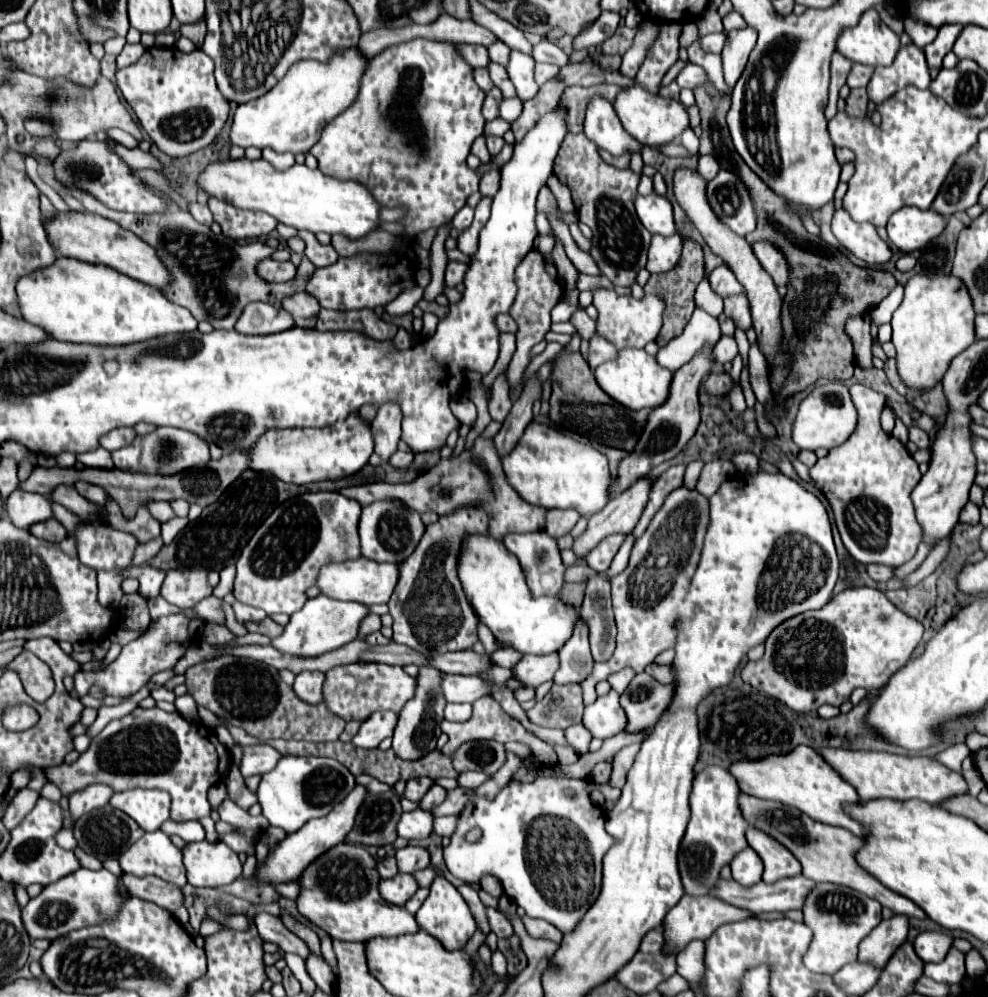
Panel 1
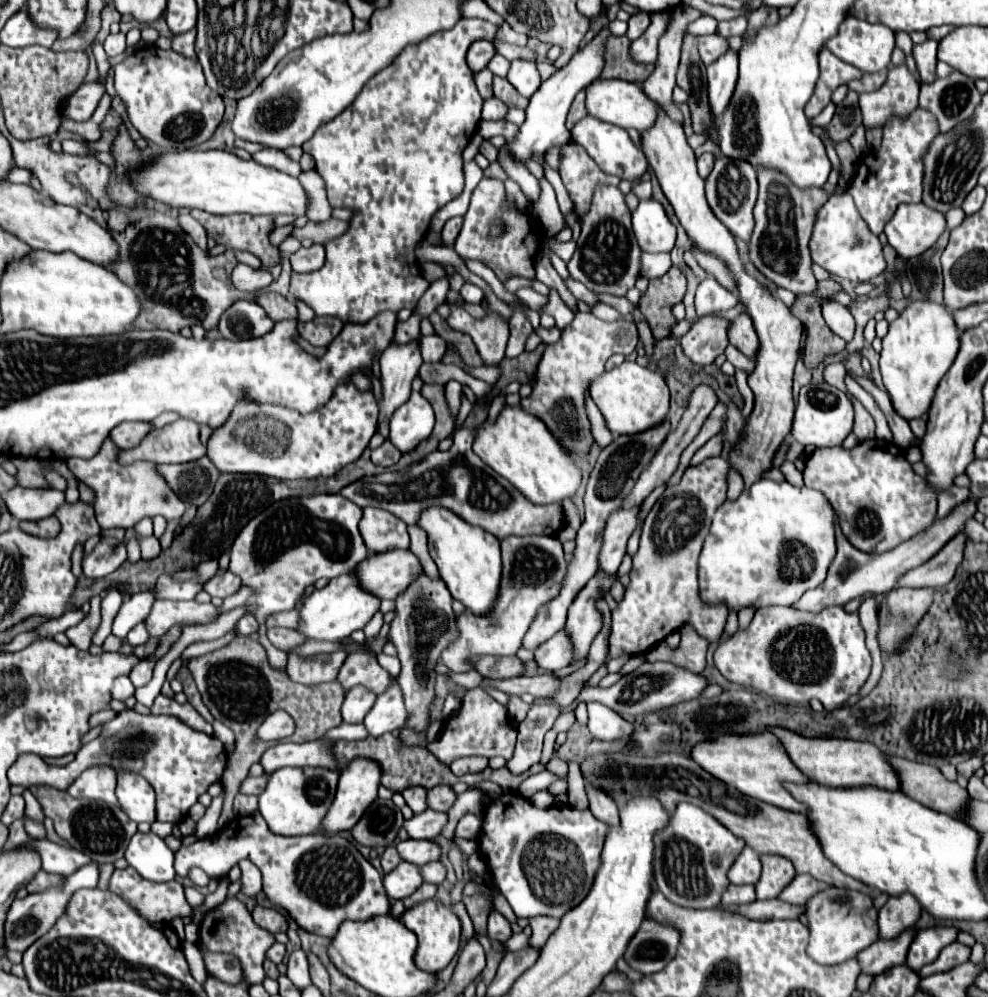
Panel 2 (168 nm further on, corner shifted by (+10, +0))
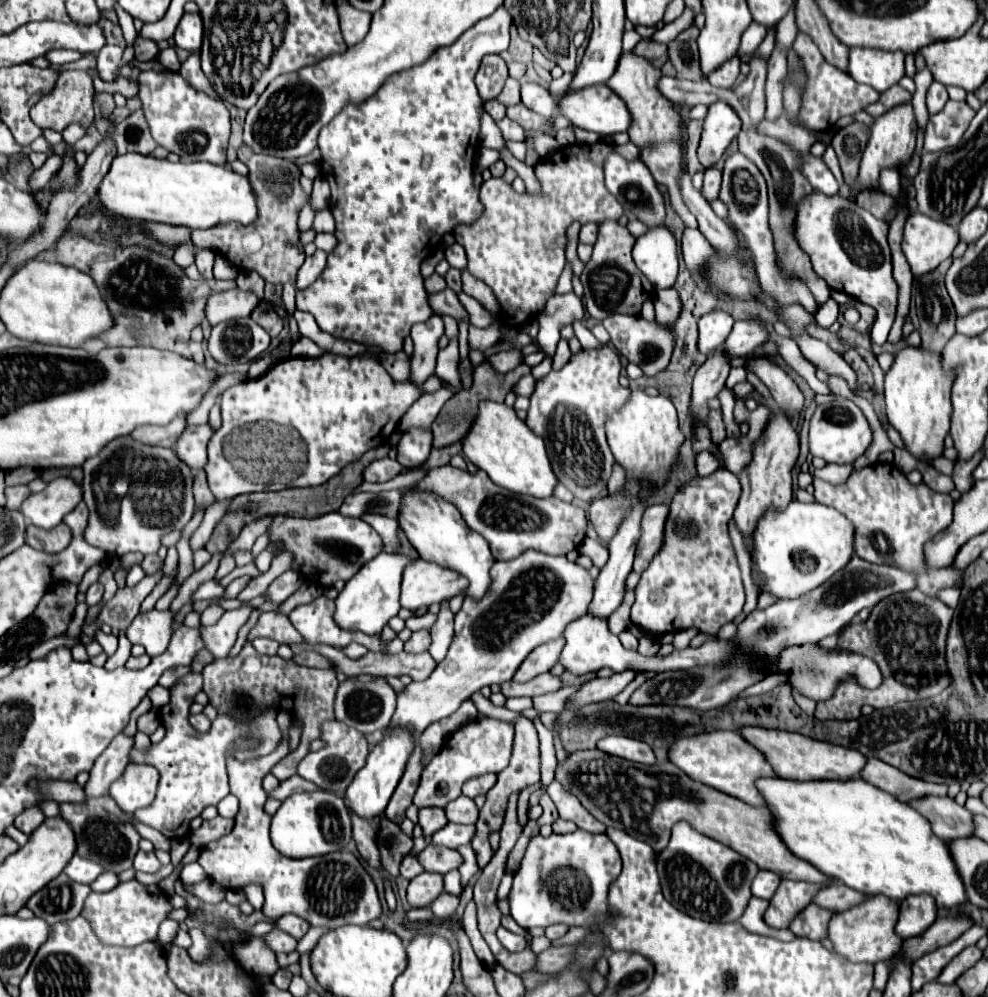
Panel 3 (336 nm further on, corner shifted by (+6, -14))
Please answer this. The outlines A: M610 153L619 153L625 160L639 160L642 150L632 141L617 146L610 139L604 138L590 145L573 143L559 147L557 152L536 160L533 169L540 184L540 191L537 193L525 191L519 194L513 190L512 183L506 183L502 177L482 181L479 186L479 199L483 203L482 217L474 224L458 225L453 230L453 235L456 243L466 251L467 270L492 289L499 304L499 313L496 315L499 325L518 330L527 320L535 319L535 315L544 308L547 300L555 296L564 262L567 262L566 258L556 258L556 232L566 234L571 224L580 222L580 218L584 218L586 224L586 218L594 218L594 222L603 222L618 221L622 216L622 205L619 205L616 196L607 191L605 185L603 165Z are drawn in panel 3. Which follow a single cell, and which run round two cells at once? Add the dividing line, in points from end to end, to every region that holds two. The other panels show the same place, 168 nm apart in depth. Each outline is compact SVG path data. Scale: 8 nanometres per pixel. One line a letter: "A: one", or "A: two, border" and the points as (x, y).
A: one

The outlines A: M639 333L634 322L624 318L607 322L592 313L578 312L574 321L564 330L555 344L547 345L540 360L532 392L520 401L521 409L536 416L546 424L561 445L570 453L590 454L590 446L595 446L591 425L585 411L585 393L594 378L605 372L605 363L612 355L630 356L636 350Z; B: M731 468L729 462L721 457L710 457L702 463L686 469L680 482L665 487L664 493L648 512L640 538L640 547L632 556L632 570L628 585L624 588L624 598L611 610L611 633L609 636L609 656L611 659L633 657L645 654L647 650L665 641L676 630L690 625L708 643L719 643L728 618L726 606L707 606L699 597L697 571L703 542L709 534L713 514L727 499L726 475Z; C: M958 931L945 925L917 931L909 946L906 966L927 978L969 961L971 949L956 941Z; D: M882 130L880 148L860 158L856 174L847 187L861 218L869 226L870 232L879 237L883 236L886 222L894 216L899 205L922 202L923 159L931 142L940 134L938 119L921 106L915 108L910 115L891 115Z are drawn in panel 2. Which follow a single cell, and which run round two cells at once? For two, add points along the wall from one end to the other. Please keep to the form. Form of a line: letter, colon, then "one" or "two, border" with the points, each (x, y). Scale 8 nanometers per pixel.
A: one
B: one
C: two, border (955, 941), (948, 943), (919, 972)
D: one

